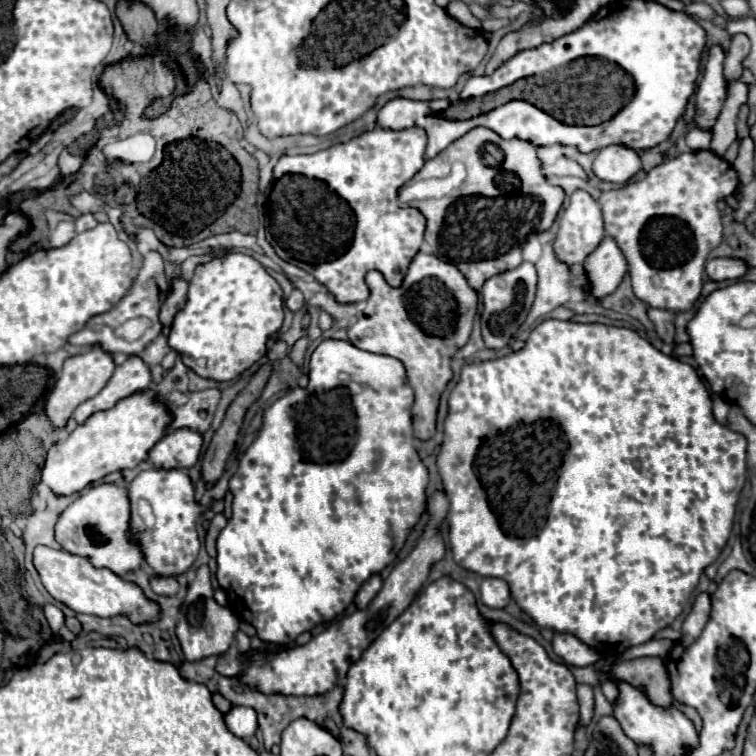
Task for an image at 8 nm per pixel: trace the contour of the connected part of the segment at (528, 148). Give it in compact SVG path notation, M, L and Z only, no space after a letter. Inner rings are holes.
M474 127L452 141L442 153L426 161L414 179L444 177L456 161L466 165L464 183L442 199L416 201L414 207L426 217L424 241L432 247L432 253L446 263L454 263L470 287L480 291L484 281L522 263L522 243L536 231L544 213L552 213L554 223L564 203L564 191L546 181L532 143L506 141L488 127Z

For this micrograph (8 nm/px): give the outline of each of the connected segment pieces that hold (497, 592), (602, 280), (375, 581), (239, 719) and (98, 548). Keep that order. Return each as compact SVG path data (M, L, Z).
M484 579L480 585L480 595L484 605L494 609L504 609L510 601L510 589L504 579Z
M604 237L592 255L584 261L588 283L588 297L602 299L616 291L620 279L628 271L628 263L612 237Z
M372 575L362 587L360 587L360 591L358 591L358 595L356 595L356 607L358 609L364 609L364 607L368 607L368 603L376 597L376 593L380 591L380 587L382 587L382 577L380 575Z
M232 707L230 713L226 713L224 719L226 719L228 729L240 739L252 737L258 729L256 711L252 707Z
M102 483L102 485L94 485L90 487L84 495L80 495L72 505L68 505L64 509L64 513L60 515L58 523L56 523L56 541L70 553L86 557L94 567L106 567L110 571L114 571L116 575L124 575L128 571L136 571L142 567L144 563L144 553L140 549L140 545L134 541L132 537L128 537L128 529L130 529L130 497L128 497L128 489L116 483Z

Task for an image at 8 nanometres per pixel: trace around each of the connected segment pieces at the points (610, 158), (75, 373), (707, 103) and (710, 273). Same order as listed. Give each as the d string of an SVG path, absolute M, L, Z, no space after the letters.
M624 145L604 147L594 159L594 175L602 181L616 185L628 183L640 169L642 165L638 151L632 151Z
M92 345L90 351L68 357L64 361L64 371L62 377L58 379L58 383L54 385L48 401L46 401L46 415L52 421L54 427L64 427L68 417L74 413L74 409L84 403L86 399L92 399L94 395L100 393L100 389L104 387L104 383L108 383L108 379L112 377L114 371L114 359L110 353L106 353L100 345Z
M718 45L708 51L708 63L704 77L696 91L696 121L700 129L710 129L726 99L726 79L722 75L724 53Z
M712 259L706 263L706 277L710 281L740 279L746 271L748 271L748 265L740 263L740 259Z

